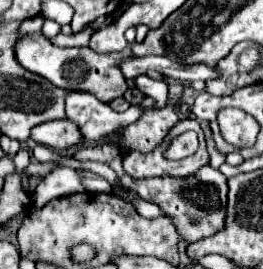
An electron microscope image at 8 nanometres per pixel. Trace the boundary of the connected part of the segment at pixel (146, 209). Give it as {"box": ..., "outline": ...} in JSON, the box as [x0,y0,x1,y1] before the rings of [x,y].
{"box":[129,192,164,218],"outline":[[[129,192],[129,196],[133,198],[133,204],[135,204],[137,212],[141,212],[143,216],[147,216],[147,218],[159,218],[160,216],[164,216],[164,212],[159,206],[157,206],[157,204],[153,204],[153,202],[145,202],[145,200],[139,200],[133,192]]]}

